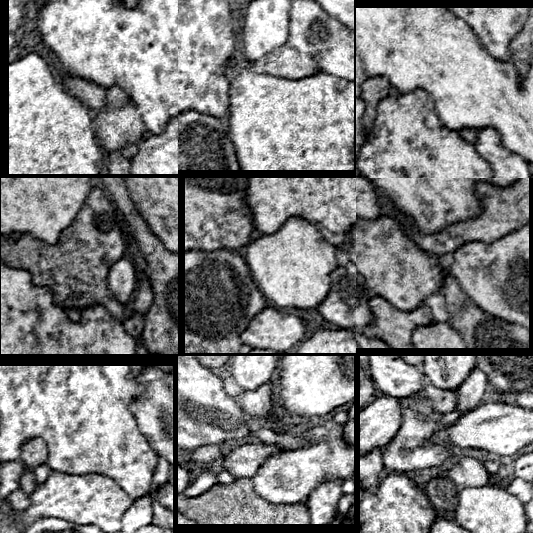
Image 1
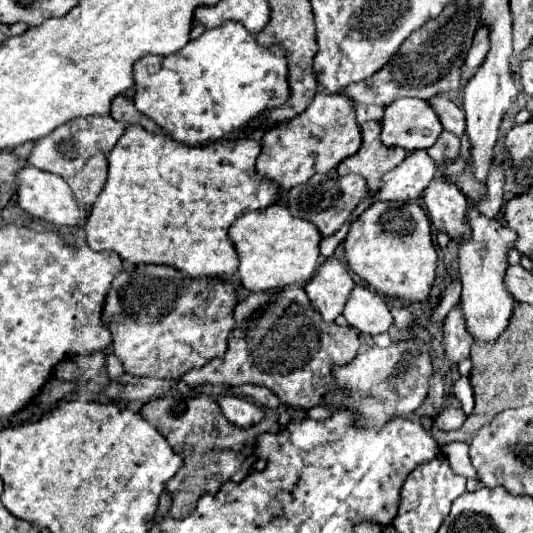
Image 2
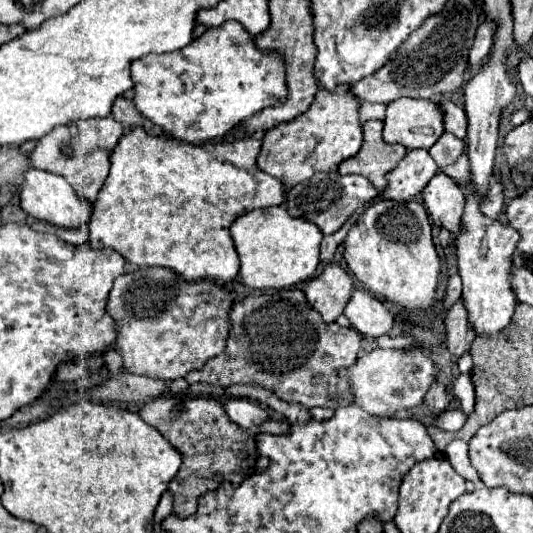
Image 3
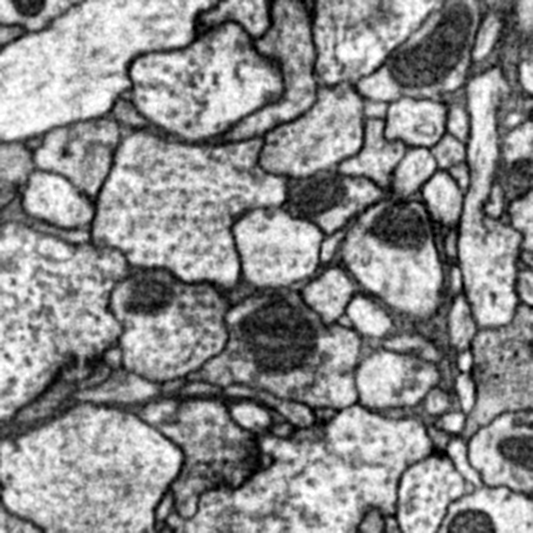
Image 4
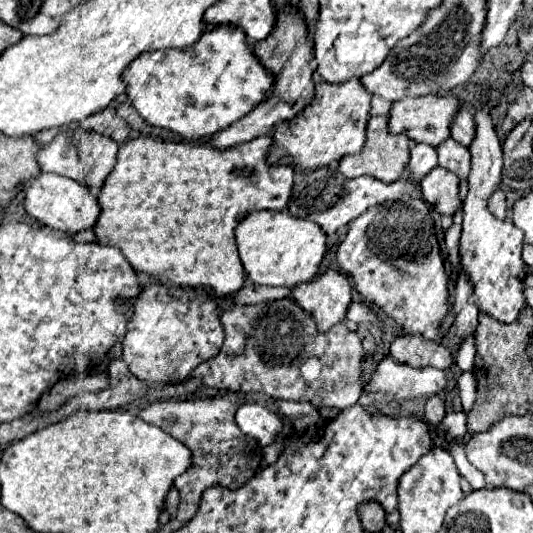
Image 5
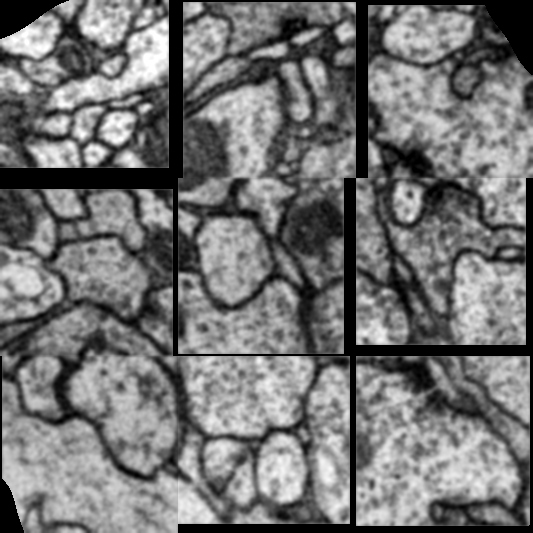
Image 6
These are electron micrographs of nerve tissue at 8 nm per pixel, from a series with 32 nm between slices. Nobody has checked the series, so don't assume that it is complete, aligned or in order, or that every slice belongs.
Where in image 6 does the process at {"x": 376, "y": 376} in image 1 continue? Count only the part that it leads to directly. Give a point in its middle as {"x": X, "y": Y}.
{"x": 95, "y": 153}

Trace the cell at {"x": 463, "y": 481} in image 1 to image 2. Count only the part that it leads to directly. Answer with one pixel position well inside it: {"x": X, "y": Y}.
{"x": 531, "y": 169}

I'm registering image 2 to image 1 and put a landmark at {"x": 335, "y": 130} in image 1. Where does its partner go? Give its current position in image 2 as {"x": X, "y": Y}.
{"x": 165, "y": 161}

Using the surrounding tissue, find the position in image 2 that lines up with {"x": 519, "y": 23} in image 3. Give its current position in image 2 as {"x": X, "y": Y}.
{"x": 519, "y": 23}

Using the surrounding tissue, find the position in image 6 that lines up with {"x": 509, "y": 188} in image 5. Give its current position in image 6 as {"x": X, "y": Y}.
{"x": 92, "y": 63}

